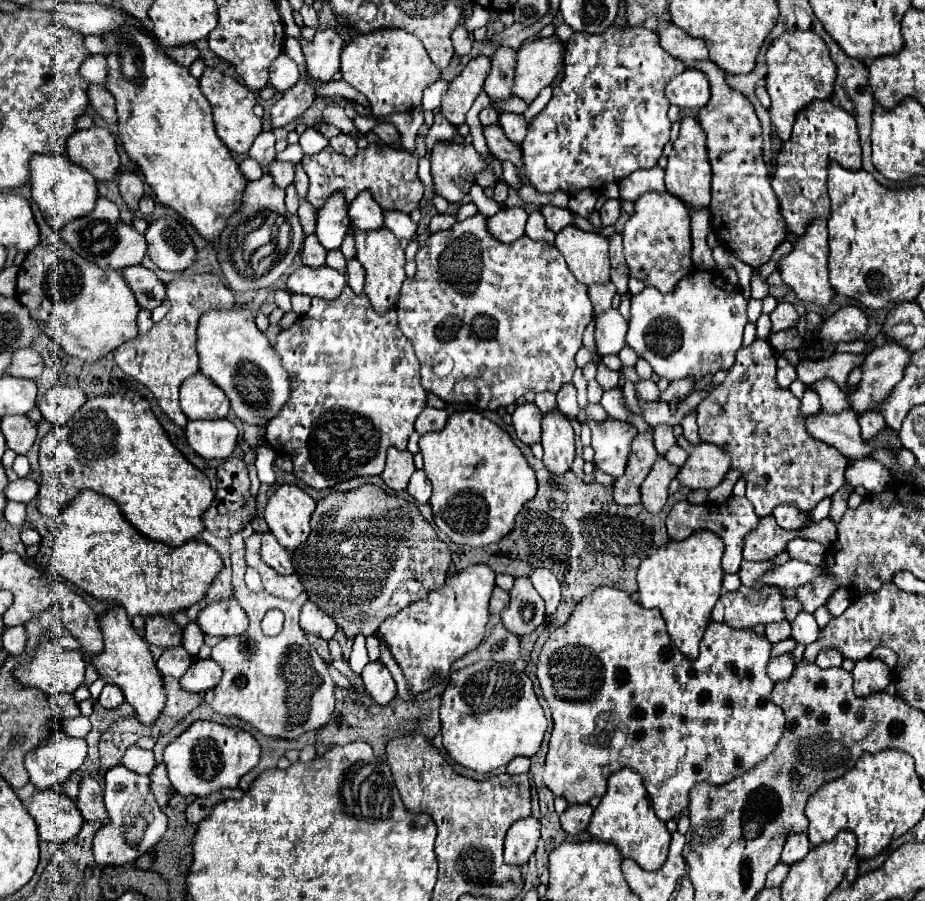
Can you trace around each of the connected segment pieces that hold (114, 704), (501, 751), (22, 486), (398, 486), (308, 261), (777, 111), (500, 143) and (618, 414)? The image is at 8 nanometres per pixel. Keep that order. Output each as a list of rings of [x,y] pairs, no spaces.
[[[106,684],[100,692],[100,698],[98,702],[104,706],[104,708],[118,708],[122,702],[124,702],[124,694],[118,686],[114,684]]]
[[[476,662],[450,676],[440,706],[444,748],[464,768],[490,772],[516,756],[534,756],[546,734],[546,716],[532,682],[506,662]]]
[[[18,478],[14,482],[8,482],[4,488],[6,500],[14,500],[22,504],[28,504],[30,500],[34,500],[36,494],[38,494],[38,484],[30,478]]]
[[[388,448],[386,452],[386,468],[384,472],[380,474],[384,484],[396,492],[400,490],[406,490],[408,486],[408,480],[414,472],[414,462],[412,462],[412,454],[408,450],[400,452],[396,448]]]
[[[314,234],[306,236],[302,248],[302,264],[308,268],[320,268],[326,264],[326,248],[318,242]]]
[[[792,30],[778,36],[766,52],[766,64],[768,64],[766,88],[772,98],[770,118],[772,118],[772,124],[776,126],[776,134],[780,136],[780,140],[788,142],[796,114],[814,100],[832,98],[832,92],[834,92],[832,88],[836,80],[836,64],[832,62],[824,40],[814,30],[808,30],[808,32]]]
[[[488,124],[484,126],[484,138],[488,144],[488,150],[500,158],[500,160],[512,160],[516,164],[516,168],[522,166],[522,154],[520,154],[520,146],[516,146],[514,142],[510,142],[502,128],[498,124]]]
[[[604,392],[604,396],[602,396],[602,402],[600,402],[600,404],[604,406],[604,410],[608,412],[608,416],[610,416],[610,418],[632,424],[630,414],[628,414],[628,412],[626,412],[626,408],[622,406],[622,402],[616,402],[616,398],[612,396],[612,392]]]

